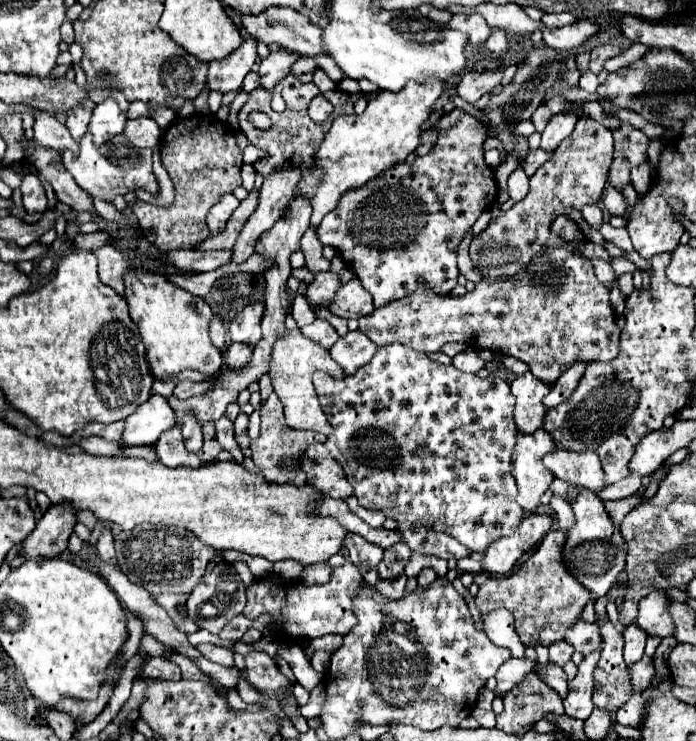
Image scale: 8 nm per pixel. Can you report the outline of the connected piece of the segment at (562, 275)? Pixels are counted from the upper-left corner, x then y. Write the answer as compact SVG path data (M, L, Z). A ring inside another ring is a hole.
M548 248L546 254L538 254L532 264L518 274L496 280L480 280L472 292L462 298L446 294L436 296L432 290L420 286L412 296L388 302L376 308L372 314L360 318L360 332L374 344L384 346L390 342L404 342L418 352L440 352L448 342L462 342L468 348L488 348L496 354L508 354L528 364L530 372L548 382L550 386L558 376L576 362L602 360L608 362L618 354L620 328L616 326L616 314L610 304L610 290L596 278L594 266L588 258L578 256L566 248Z

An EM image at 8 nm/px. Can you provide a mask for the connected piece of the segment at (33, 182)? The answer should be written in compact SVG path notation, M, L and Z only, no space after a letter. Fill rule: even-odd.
M26 174L24 180L22 180L20 190L22 190L24 208L26 208L28 214L44 212L48 208L48 200L46 200L46 194L44 194L44 186L38 180L36 174Z

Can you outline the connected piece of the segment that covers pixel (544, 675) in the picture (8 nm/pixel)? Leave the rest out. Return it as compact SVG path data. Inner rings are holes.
M534 662L534 666L536 666L536 672L540 674L540 678L564 698L564 694L568 692L568 678L566 678L562 666L558 666L554 662L548 662L544 668L540 666L540 662Z

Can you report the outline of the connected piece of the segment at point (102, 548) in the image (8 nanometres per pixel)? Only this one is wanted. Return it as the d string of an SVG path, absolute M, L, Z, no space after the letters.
M104 530L104 532L102 532L96 548L98 548L100 558L104 558L104 562L114 562L114 560L116 560L116 558L114 558L114 538L112 538L110 530Z

